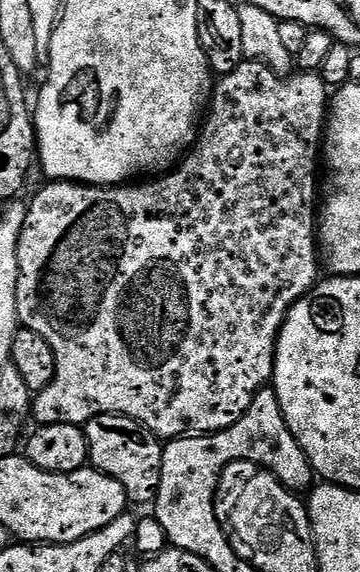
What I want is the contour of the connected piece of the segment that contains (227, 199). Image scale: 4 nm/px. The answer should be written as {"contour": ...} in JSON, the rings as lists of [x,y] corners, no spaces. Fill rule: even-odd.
{"contour":[[[246,59],[239,67],[235,67],[235,71],[224,74],[216,82],[207,116],[199,129],[199,136],[191,152],[180,162],[179,167],[166,172],[160,179],[150,180],[153,181],[150,185],[126,183],[116,187],[106,187],[104,185],[78,185],[76,181],[49,181],[34,195],[33,202],[27,205],[25,222],[17,244],[17,320],[24,328],[43,335],[51,351],[55,351],[55,375],[48,387],[36,394],[33,399],[31,417],[37,420],[38,426],[67,423],[84,427],[87,422],[101,416],[102,413],[118,413],[120,417],[130,417],[138,421],[140,425],[146,425],[157,437],[176,439],[190,435],[218,433],[239,423],[239,419],[243,419],[243,415],[251,407],[258,391],[266,388],[272,382],[273,356],[277,354],[277,337],[281,333],[285,316],[289,314],[289,308],[301,297],[308,295],[319,280],[319,274],[317,274],[317,261],[319,265],[319,158],[323,153],[323,134],[327,120],[327,93],[325,97],[325,92],[327,92],[325,80],[316,72],[301,71],[292,79],[286,79],[269,69],[263,62]]]}

